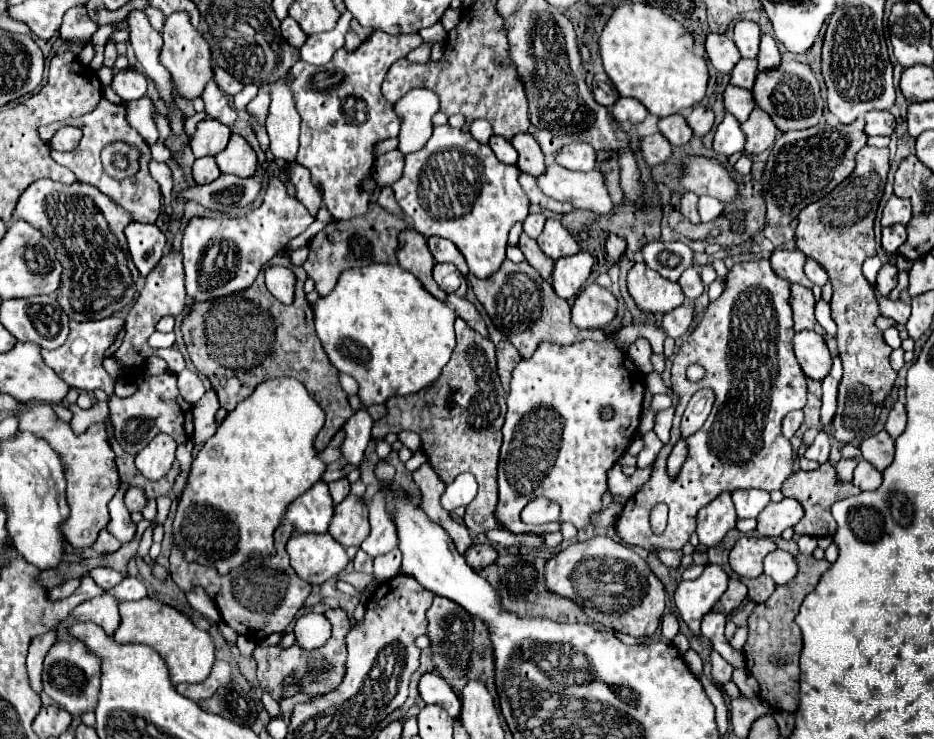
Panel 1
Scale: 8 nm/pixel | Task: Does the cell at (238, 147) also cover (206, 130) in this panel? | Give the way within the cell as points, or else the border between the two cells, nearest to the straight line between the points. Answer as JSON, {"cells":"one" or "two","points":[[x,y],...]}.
{"cells":"two","points":[[215,156],[218,155],[220,151],[223,151],[228,146],[231,134],[233,133]]}

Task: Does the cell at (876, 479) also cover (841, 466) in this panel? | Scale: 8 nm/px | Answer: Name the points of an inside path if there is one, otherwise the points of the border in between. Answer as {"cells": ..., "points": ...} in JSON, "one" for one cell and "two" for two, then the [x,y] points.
{"cells":"two","points":[[851,482],[851,480],[853,479],[854,469],[856,469],[856,467],[858,466],[860,458]]}

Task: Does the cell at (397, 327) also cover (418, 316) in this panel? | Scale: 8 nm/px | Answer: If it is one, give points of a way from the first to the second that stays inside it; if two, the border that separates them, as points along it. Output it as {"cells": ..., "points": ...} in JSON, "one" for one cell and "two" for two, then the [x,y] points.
{"cells":"one","points":[[408,320]]}

